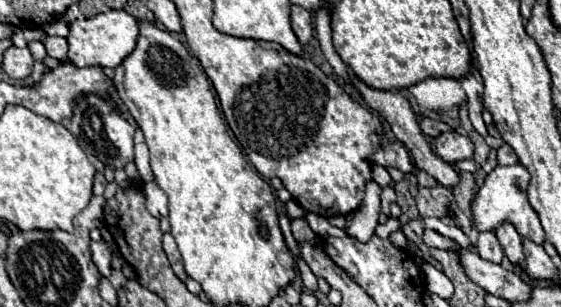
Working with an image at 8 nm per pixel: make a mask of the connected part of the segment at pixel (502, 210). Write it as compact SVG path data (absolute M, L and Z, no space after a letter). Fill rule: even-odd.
M512 164L512 166L496 166L484 180L482 188L478 190L478 194L474 196L472 202L472 214L474 214L474 226L478 230L494 230L498 228L504 220L512 222L516 226L516 230L524 236L530 238L536 244L544 242L544 228L540 226L540 218L536 214L536 210L532 210L530 202L528 202L528 182L530 182L530 174L526 170L526 166L522 164Z

